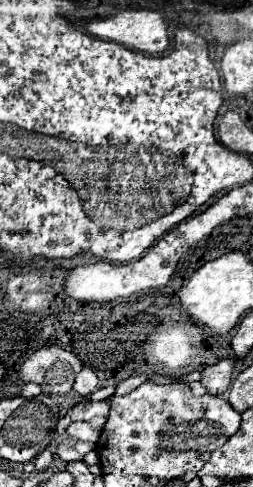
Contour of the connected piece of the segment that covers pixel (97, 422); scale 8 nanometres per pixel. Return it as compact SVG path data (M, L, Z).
M87 400L78 403L70 408L67 414L58 422L54 429L54 437L64 434L70 423L77 421L88 422L94 428L102 430L107 421L109 410L110 402L108 400Z

